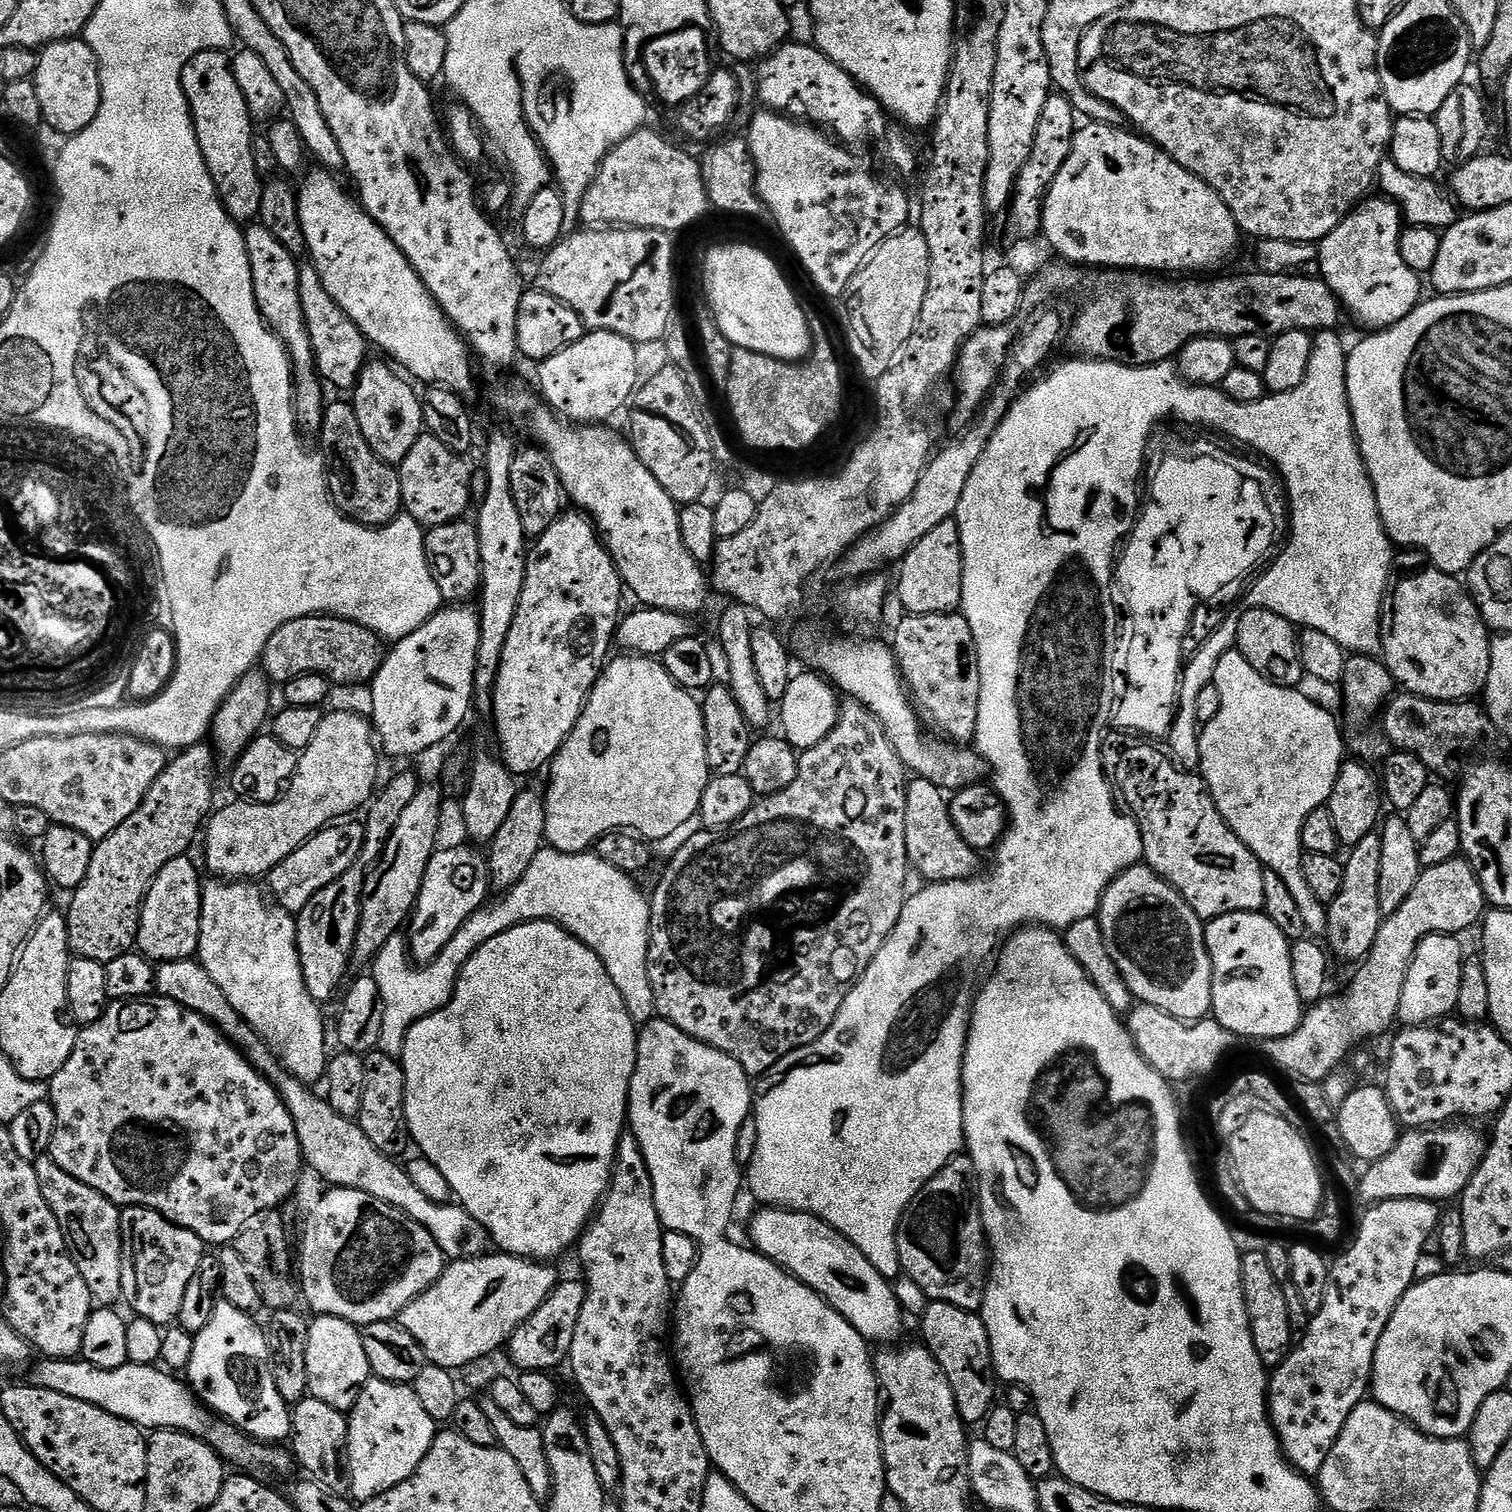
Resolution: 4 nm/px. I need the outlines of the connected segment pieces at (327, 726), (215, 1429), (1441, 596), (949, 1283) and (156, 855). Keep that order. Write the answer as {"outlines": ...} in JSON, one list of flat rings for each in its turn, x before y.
{"outlines":[[[329,711,310,746,299,753,296,773,280,799,273,804,235,802,226,805,221,812,211,813,202,836,204,860,211,875,245,882,267,877,321,828,347,817,344,815,359,804,367,805,377,787,376,752,378,756,374,729,365,717,363,720,356,712]],[[44,1358,39,1362,41,1364,33,1370,30,1380,33,1388,54,1390,58,1394,66,1394,66,1398,90,1402,90,1406,98,1406,141,1430,175,1430,196,1436,199,1440,207,1442,219,1454,221,1460,231,1467,233,1464,236,1467,233,1469,236,1470,247,1470,252,1474,260,1474,260,1471,273,1472,276,1476,284,1476,294,1468,294,1457,287,1447,253,1440,241,1428,236,1428,229,1420,216,1415,211,1408,201,1403,183,1379,177,1378,163,1367,127,1363,114,1370,102,1370,82,1358]],[[1425,563,1425,568,1408,568,1404,573,1393,575,1389,585,1388,593,1384,595,1384,606,1380,610,1380,651,1382,653,1382,662,1388,667,1388,673,1391,674,1393,681,1400,684,1405,693,1421,696,1427,700,1451,700,1453,702,1468,702,1473,698,1479,697,1483,693,1488,675,1490,674,1490,654,1492,653,1493,637,1490,635,1490,629,1485,624,1480,608,1472,598,1471,592,1463,583,1460,584,1455,575,1451,572,1444,572,1435,564]],[[967,1154,953,1158,938,1170,938,1174,934,1174,934,1178,930,1178,930,1182,926,1182,926,1186,922,1186,900,1220,896,1245,903,1275,914,1278,914,1282,926,1290,929,1301,941,1300,967,1312,979,1313,984,1305,984,1286,990,1271,990,1249,986,1243,984,1223,980,1221,976,1167]],[[201,742,173,756,176,757,173,760,171,757,165,763,162,774,158,774,146,798,142,798,142,806,138,806,138,810,134,810,134,814,130,814,130,818,126,818,126,822,122,822,122,826,114,830,114,834,99,841,92,849,90,870,86,870,86,878,82,878,80,885,71,893,72,905,66,908,68,946,76,956,85,956,106,966,114,958,133,951,140,925,140,908,154,878,162,870,162,866,166,866,166,862,174,862,174,858,189,851,188,847,195,840,197,843,198,833,206,817,213,811,212,783,216,780,216,764,218,765,215,751,207,743]]]}

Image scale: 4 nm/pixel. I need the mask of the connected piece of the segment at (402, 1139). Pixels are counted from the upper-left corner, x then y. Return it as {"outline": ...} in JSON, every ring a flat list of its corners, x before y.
{"outline":[[379,1050,364,1056,366,1066,366,1087,362,1090,362,1110,358,1117,360,1129,382,1150,382,1154,400,1158,410,1148,408,1123,406,1122,406,1078,403,1063,397,1057]]}

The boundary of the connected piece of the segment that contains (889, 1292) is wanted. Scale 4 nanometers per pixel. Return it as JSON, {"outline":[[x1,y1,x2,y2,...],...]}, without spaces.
{"outline":[[767,1206,759,1209,761,1212,752,1220,748,1232,752,1235,751,1247,755,1251,761,1252,766,1258,770,1258,778,1267,787,1270,794,1278,798,1278,810,1290,814,1290,825,1300,830,1307,838,1310,858,1334,862,1334,864,1339,875,1342,877,1345,885,1345,887,1342,896,1342,901,1339,900,1331,904,1328,906,1317,900,1310,898,1298,894,1298,892,1285,885,1276,880,1273,868,1261,866,1254,858,1250,848,1239,838,1230,834,1230,824,1220,819,1220,817,1216,811,1216,808,1212,790,1212,787,1208,770,1208]]}

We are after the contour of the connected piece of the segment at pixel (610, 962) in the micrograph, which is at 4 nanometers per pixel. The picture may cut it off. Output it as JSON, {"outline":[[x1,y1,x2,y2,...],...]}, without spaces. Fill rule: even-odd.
{"outline":[[556,852,556,868,548,868,544,872,544,896,536,900,535,919,553,920,561,924,571,936,578,938,590,950,602,958,610,978,614,978,614,986,618,986,618,994,626,1002,626,1010,630,1018,638,1026,643,1026,656,1016,654,990,650,986,648,973,648,935,652,929,652,905,649,897,640,893,633,877,627,872,610,866,602,857,587,852]]}

